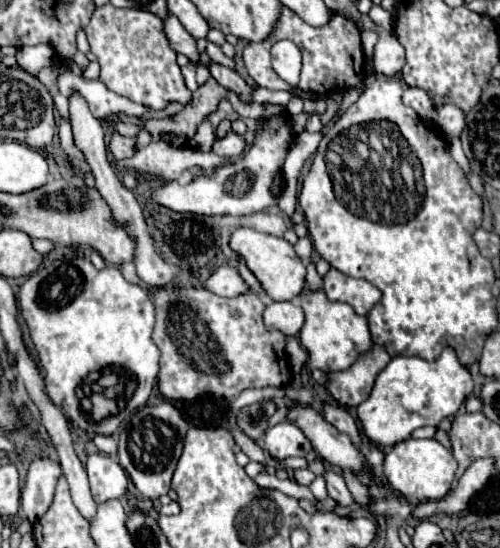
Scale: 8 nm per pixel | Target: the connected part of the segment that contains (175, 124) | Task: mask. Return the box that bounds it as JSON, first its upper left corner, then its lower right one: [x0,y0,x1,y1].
[145,77,225,142]

